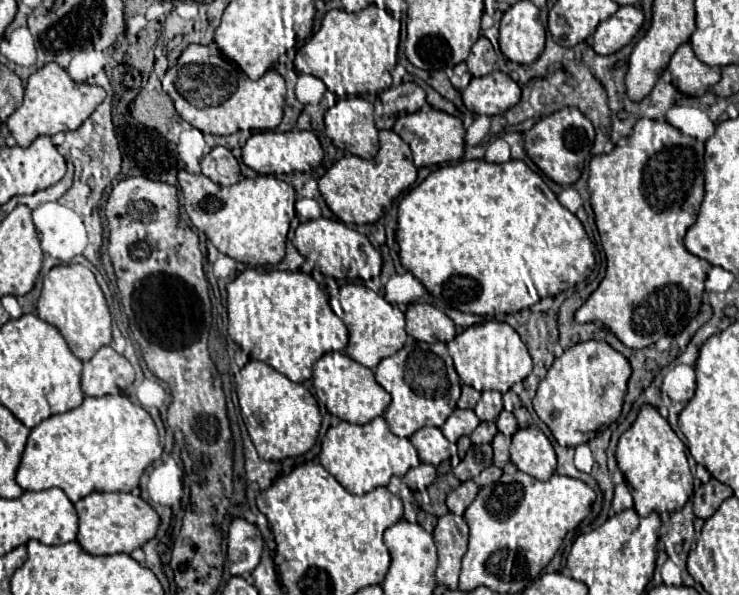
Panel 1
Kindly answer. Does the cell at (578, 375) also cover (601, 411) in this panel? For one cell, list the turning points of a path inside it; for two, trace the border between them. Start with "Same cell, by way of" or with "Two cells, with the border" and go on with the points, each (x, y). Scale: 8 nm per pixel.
Same cell, by way of (587, 395)

